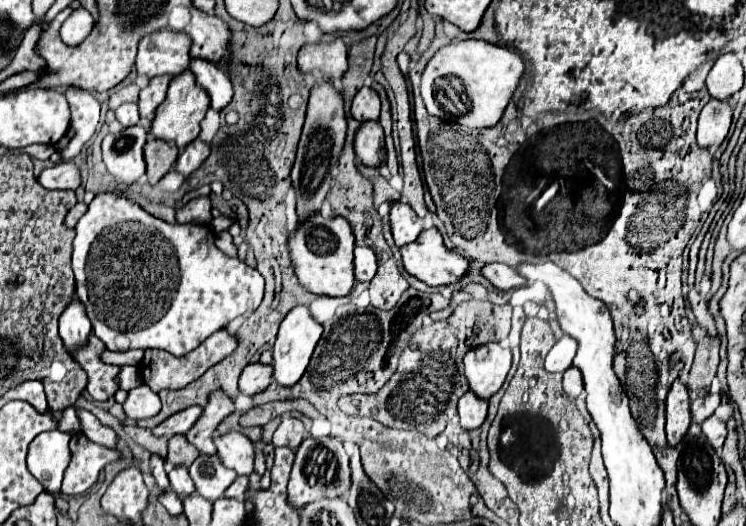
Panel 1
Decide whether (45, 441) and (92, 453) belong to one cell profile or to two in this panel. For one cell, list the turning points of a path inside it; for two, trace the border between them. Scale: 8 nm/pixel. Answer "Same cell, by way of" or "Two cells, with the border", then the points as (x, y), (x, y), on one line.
Two cells, with the border (59, 493), (61, 490), (64, 472), (67, 470), (67, 467), (70, 463), (71, 454), (69, 443), (71, 440), (71, 435)

